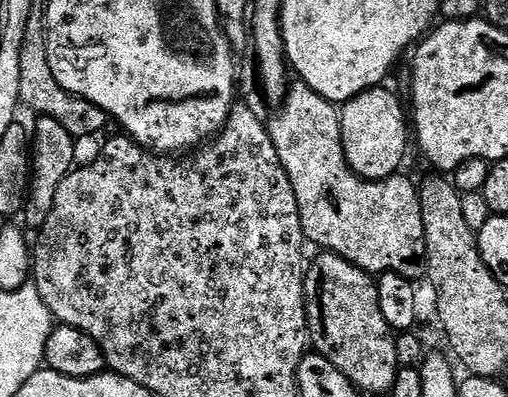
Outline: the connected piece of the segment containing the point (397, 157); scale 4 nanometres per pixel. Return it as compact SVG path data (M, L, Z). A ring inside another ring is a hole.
M385 88L367 90L343 103L340 110L340 131L346 164L360 178L377 182L391 178L401 169L410 146L410 118L406 106L396 94Z

